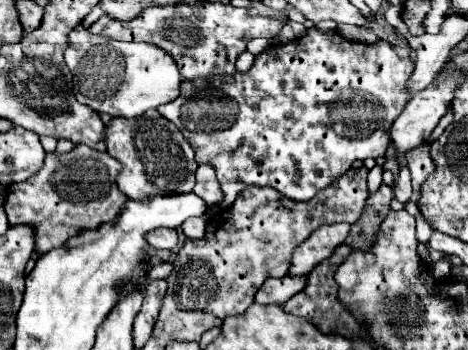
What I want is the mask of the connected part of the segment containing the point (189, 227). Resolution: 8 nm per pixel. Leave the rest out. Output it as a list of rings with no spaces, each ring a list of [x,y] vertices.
[[[200,216],[200,218],[190,218],[184,222],[182,230],[188,232],[188,238],[194,240],[194,238],[202,238],[202,234],[206,232],[206,222],[208,218],[206,216]]]

